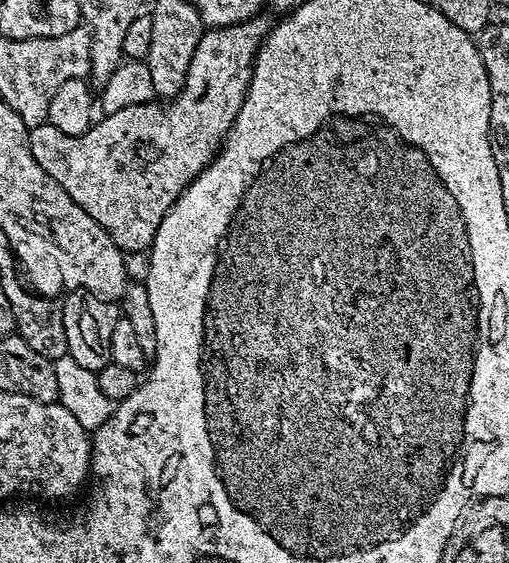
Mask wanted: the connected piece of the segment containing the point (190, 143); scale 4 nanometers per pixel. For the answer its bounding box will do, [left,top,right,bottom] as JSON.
[29,16,269,252]

